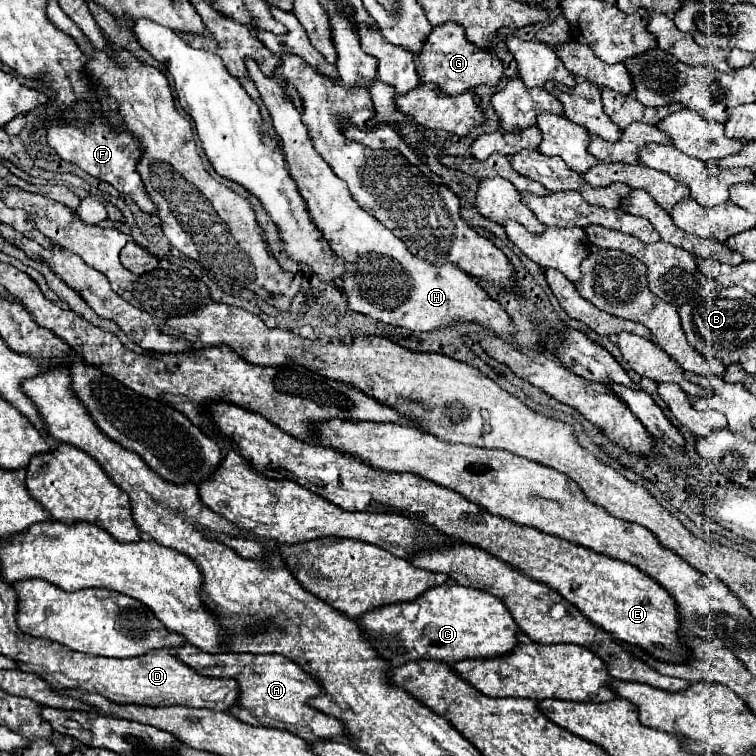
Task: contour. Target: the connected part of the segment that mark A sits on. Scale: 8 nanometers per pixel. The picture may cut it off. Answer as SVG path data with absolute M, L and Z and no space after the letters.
M184 644L170 648L170 652L190 666L194 672L210 678L234 678L240 686L240 694L236 704L228 710L238 720L250 724L250 726L270 726L280 728L286 732L292 732L300 736L306 742L316 740L328 740L334 736L344 736L344 726L340 720L326 716L314 708L308 706L308 700L318 696L320 686L318 682L300 670L298 664L288 660L286 656L276 654L234 654L234 652L220 652L220 654L208 654L198 650L194 644Z

